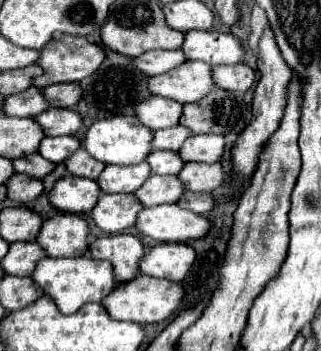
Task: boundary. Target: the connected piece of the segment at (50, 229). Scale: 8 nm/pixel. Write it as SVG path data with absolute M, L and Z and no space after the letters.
M56 214L48 218L38 234L38 244L52 258L88 254L88 222L78 214Z

